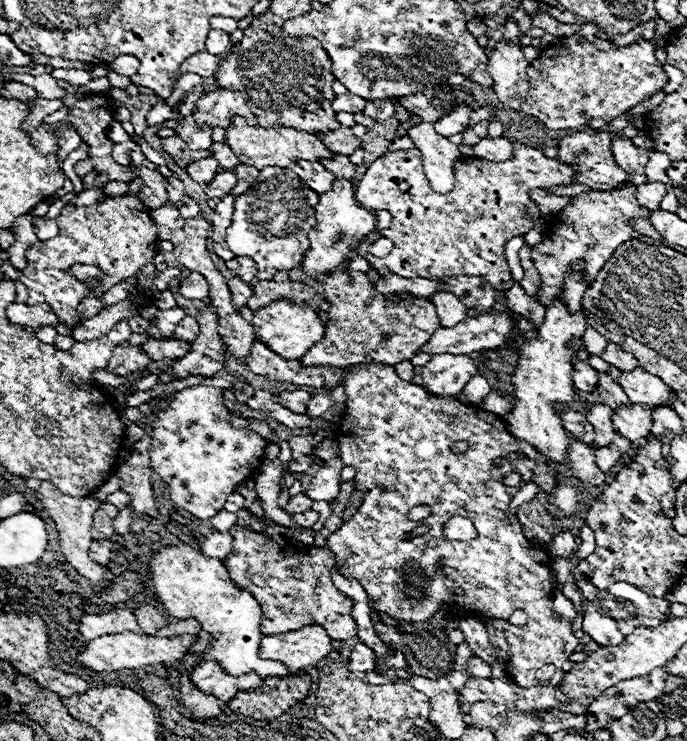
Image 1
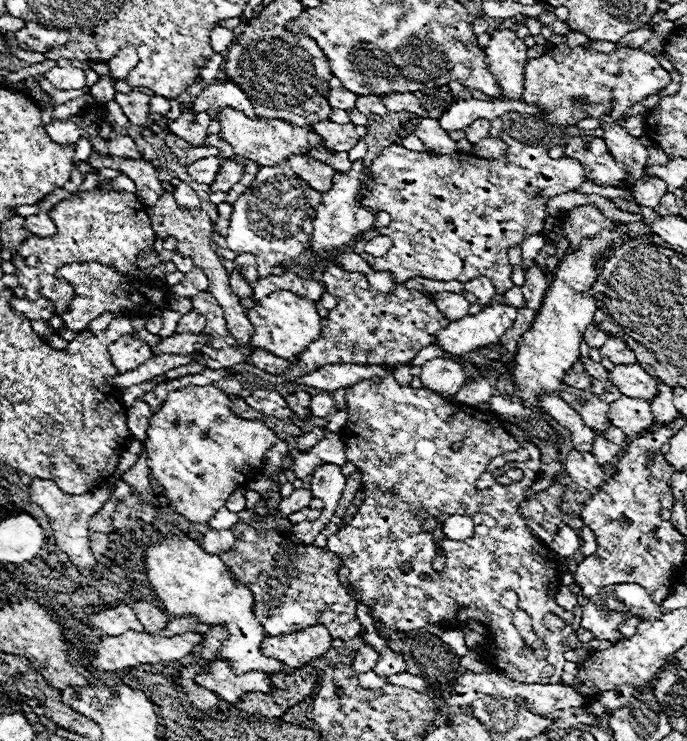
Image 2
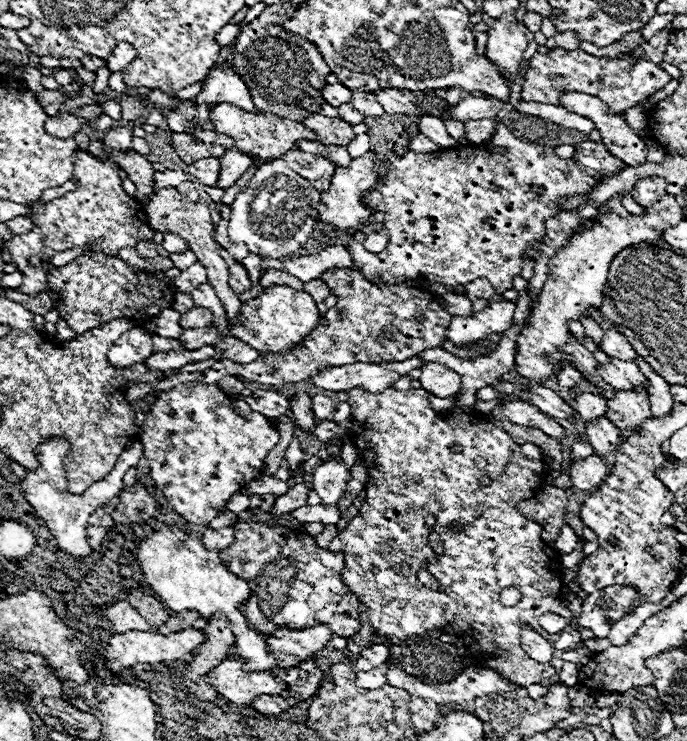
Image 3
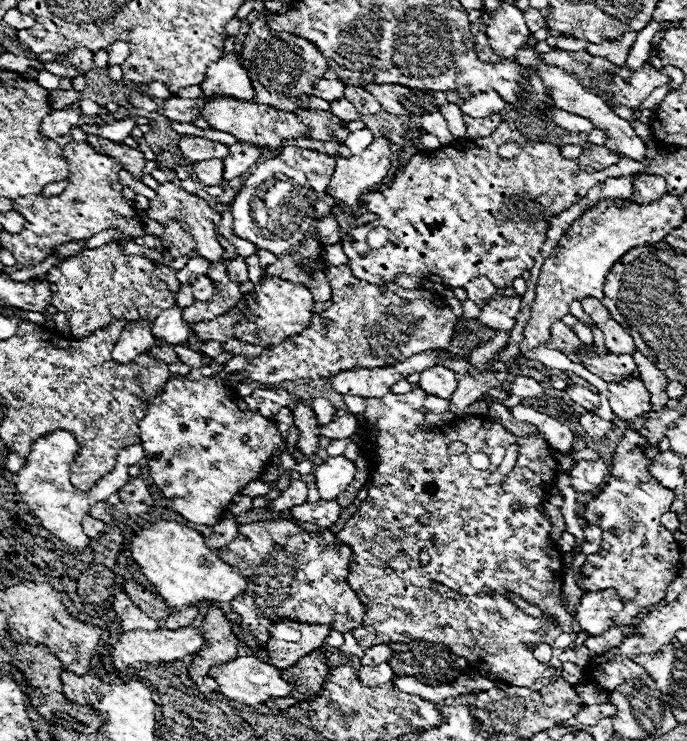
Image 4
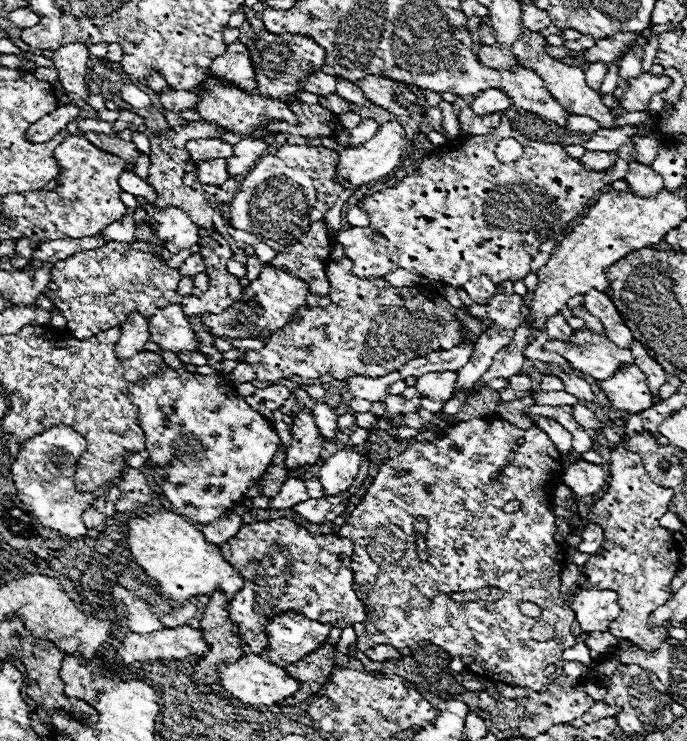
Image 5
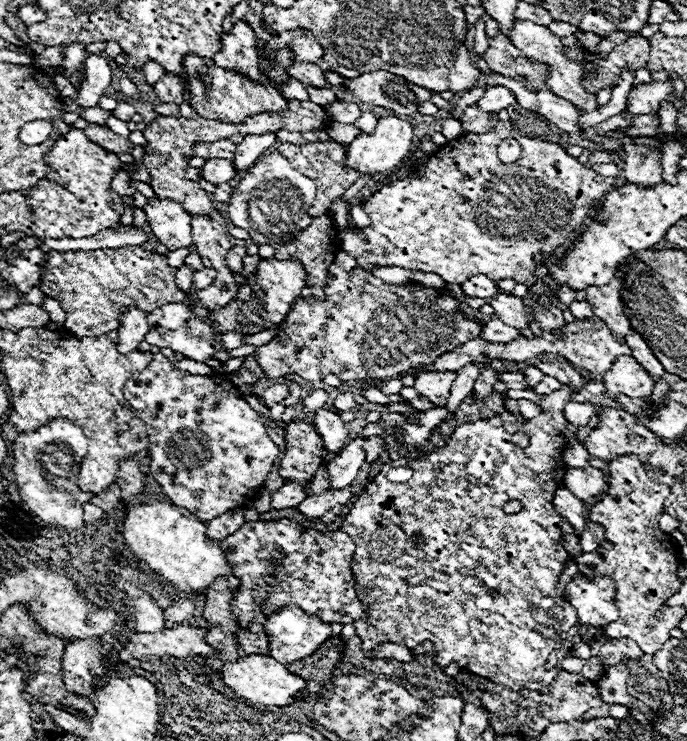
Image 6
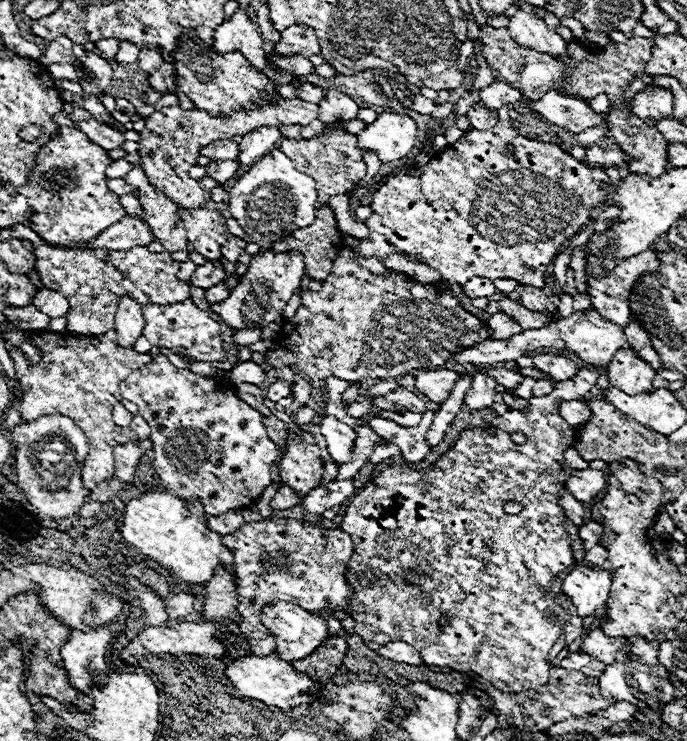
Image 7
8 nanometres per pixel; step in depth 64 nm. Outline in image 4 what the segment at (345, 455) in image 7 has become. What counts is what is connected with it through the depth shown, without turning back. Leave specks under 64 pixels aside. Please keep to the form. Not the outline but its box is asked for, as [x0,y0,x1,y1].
[310,398,336,426]

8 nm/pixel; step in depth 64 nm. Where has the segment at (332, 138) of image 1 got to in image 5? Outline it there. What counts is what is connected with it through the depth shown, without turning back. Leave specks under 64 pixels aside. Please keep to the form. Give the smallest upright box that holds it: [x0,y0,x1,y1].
[268,100,340,136]

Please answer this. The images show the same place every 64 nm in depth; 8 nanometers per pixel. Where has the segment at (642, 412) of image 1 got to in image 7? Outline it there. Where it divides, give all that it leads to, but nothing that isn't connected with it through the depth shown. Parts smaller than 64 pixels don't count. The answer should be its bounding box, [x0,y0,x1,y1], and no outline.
[608,348,656,394]

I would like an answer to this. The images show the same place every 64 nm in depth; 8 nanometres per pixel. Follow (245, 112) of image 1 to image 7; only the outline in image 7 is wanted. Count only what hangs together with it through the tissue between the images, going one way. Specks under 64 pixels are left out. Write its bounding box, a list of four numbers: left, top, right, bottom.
[214,8,268,70]

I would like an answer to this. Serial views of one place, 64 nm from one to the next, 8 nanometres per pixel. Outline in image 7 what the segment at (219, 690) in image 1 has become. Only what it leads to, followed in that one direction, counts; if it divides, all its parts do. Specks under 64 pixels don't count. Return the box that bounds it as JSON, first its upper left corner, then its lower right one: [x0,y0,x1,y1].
[226,656,312,710]

